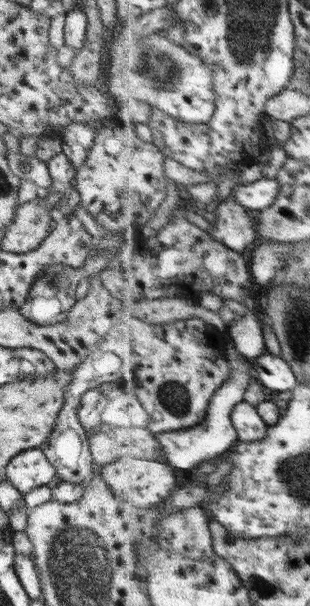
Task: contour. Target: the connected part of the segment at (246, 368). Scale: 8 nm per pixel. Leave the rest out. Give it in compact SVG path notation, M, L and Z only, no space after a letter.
M228 331L225 336L225 350L229 355L230 364L232 364L232 376L228 379L228 383L224 383L224 387L220 387L216 391L216 395L212 397L212 403L208 408L204 422L186 430L163 432L155 435L164 448L166 463L173 468L186 469L188 473L191 473L192 469L202 467L202 464L206 461L212 461L216 457L222 457L224 453L229 453L233 446L240 441L232 422L232 412L238 404L245 402L246 390L248 390L250 383L255 381L255 376L250 371L250 369L253 369L252 360L238 351L237 345Z

